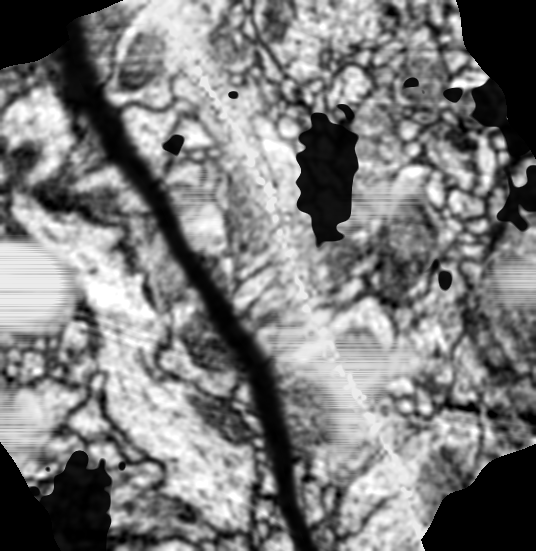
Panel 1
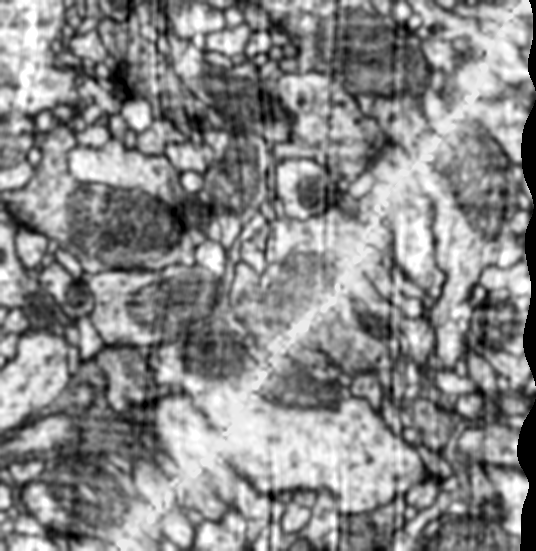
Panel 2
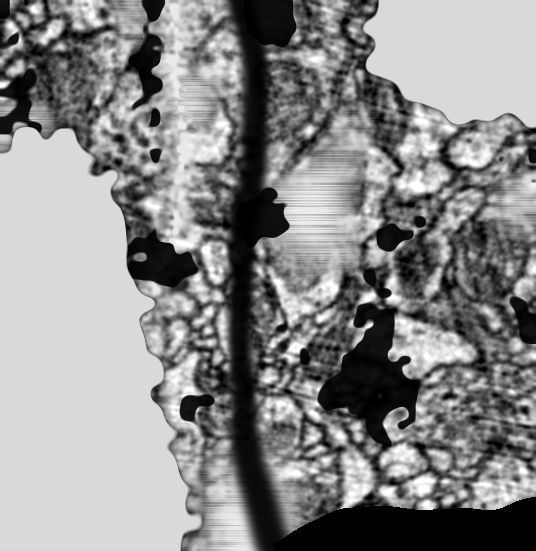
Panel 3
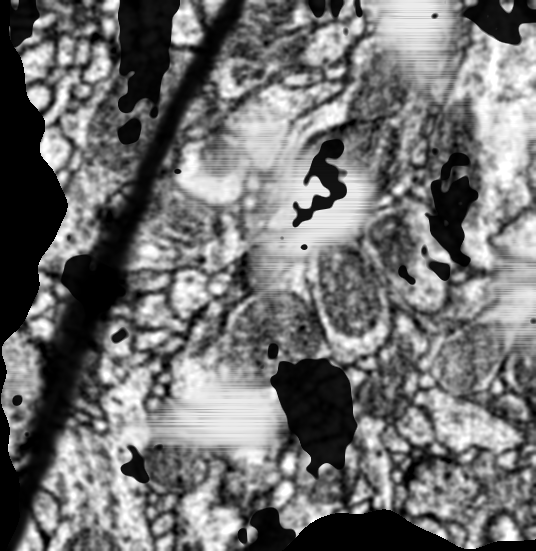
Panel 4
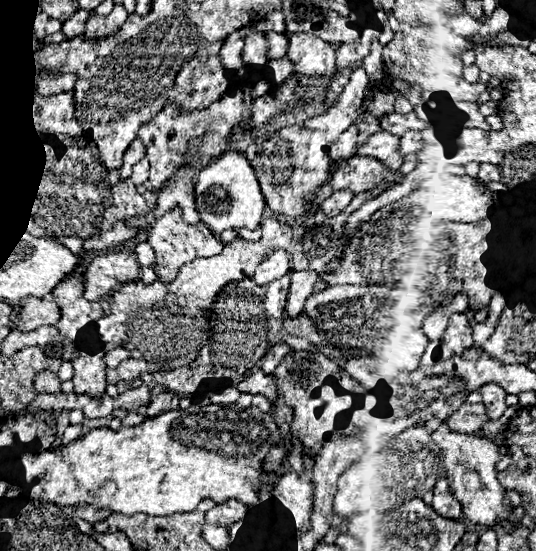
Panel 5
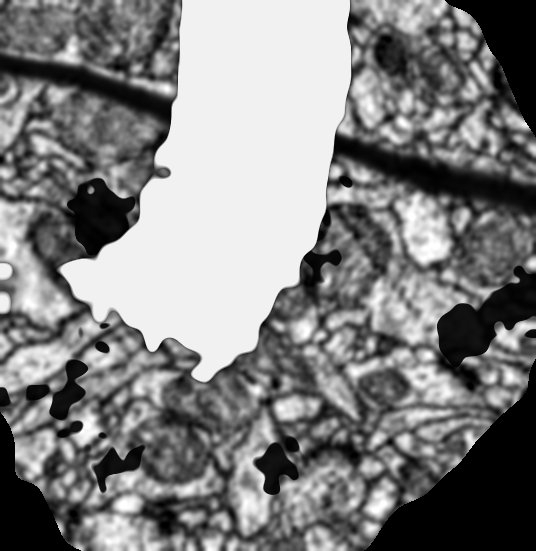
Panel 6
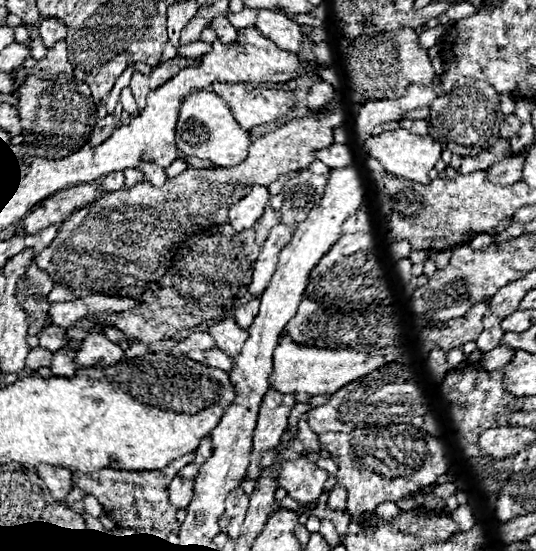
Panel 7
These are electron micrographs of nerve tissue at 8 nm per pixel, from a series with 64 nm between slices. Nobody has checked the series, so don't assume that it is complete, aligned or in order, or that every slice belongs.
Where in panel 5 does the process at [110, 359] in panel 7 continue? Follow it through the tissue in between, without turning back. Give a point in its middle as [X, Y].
[164, 402]

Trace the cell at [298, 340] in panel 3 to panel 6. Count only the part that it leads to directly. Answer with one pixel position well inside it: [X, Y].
[340, 347]

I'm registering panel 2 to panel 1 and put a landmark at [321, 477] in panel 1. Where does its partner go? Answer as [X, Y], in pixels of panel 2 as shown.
[379, 279]

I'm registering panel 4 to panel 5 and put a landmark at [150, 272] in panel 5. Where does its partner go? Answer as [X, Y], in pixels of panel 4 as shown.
[323, 78]

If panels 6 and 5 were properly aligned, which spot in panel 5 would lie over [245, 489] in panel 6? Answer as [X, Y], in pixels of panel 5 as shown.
[480, 507]

